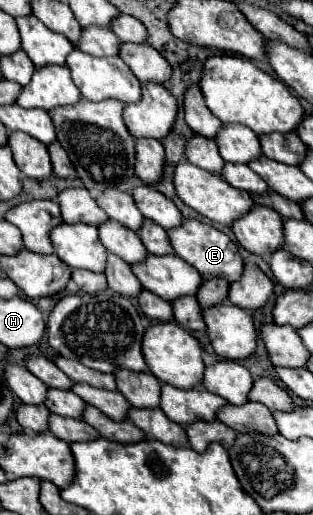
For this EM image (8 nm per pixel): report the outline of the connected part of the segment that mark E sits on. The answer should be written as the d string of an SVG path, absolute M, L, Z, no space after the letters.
M183 219L179 227L169 229L167 237L171 239L171 247L175 251L175 255L179 255L183 261L187 261L189 265L193 265L201 277L211 279L211 277L223 277L227 281L237 281L243 273L243 259L237 251L237 245L221 231L217 231L215 227L201 223L197 219Z

